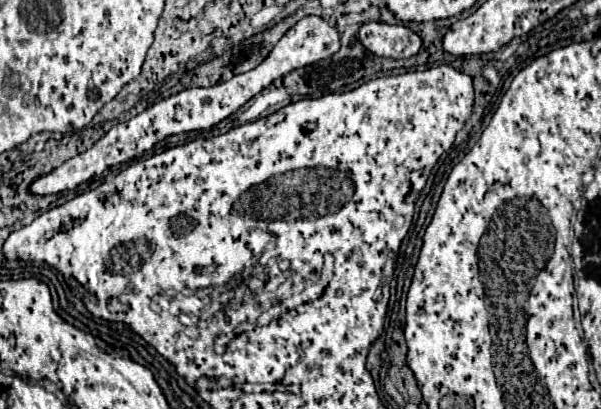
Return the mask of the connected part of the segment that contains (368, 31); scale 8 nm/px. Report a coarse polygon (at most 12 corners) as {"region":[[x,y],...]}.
{"region":[[361,25],[357,39],[377,57],[409,59],[419,35],[403,25]]}

